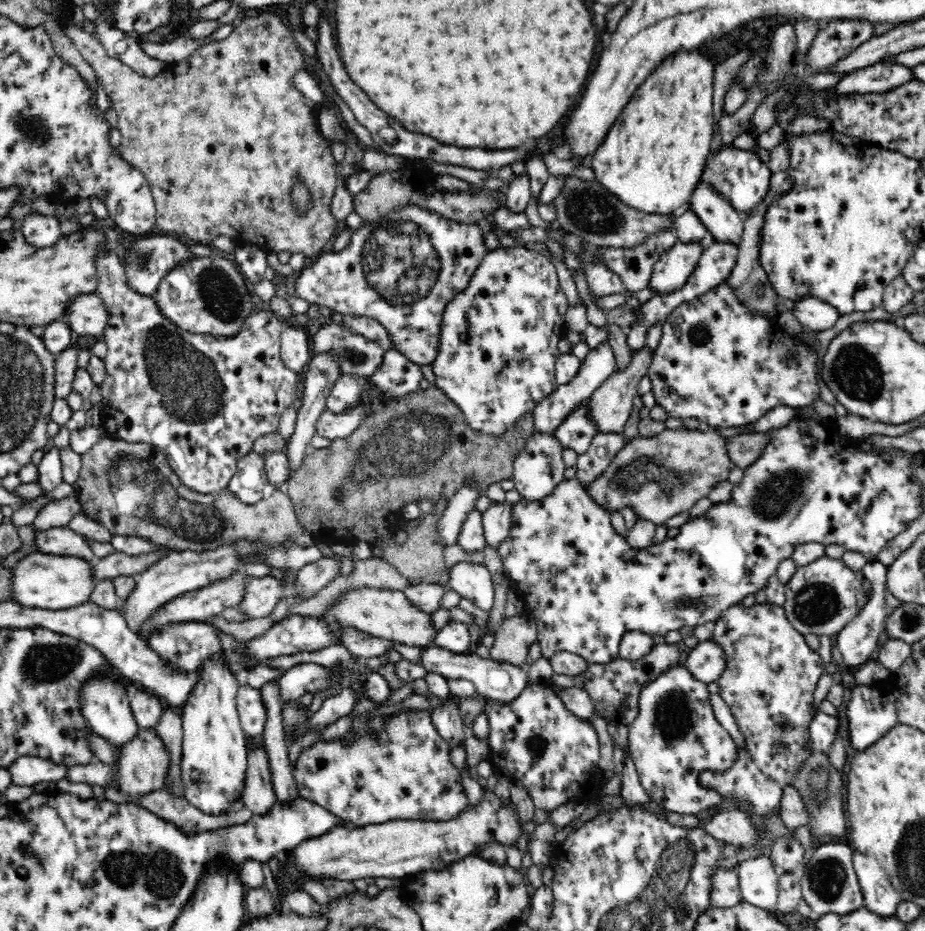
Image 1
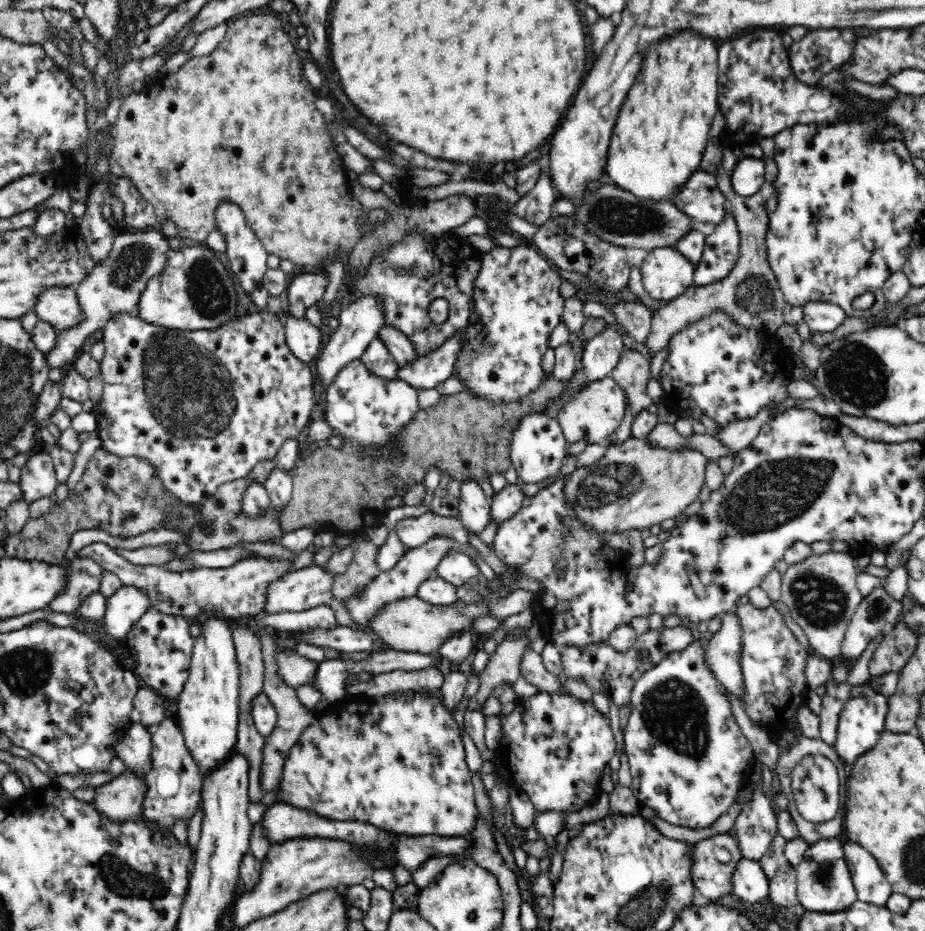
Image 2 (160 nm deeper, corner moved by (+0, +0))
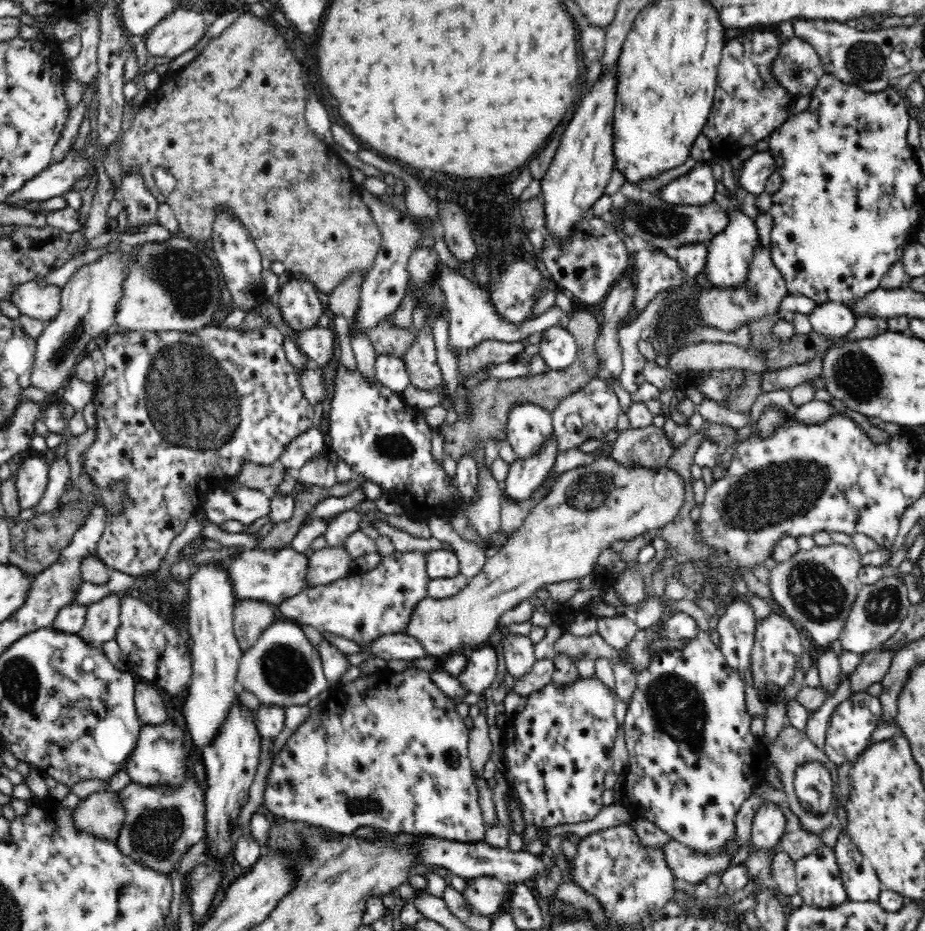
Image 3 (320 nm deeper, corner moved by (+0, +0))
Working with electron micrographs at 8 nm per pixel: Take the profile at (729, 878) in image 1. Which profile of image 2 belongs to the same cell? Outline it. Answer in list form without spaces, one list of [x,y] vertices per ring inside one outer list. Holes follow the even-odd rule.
[[[729,831],[696,842],[691,875],[701,901],[720,900],[732,894],[732,878],[740,859],[741,852]],[[716,846],[728,849],[731,860],[719,861],[714,854]]]

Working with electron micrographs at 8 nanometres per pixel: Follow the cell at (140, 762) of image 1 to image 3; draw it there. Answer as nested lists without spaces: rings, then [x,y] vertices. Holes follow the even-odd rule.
[[[100,790],[90,794],[75,808],[73,818],[80,829],[116,841],[126,820],[126,807],[121,792]]]

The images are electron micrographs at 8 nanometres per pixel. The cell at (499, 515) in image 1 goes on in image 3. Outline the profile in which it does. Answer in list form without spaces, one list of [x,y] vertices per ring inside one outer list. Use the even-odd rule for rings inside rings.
[[[552,436],[546,440],[540,449],[538,457],[533,457],[528,461],[517,460],[510,466],[507,478],[501,487],[505,499],[516,504],[522,500],[528,500],[534,494],[534,490],[544,482],[558,454],[555,437]]]

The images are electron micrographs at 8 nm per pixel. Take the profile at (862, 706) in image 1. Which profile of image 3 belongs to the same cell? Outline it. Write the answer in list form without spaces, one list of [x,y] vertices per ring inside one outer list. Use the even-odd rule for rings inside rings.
[[[864,690],[853,694],[838,706],[835,706],[825,739],[824,749],[828,758],[836,765],[842,766],[846,762],[854,762],[871,744],[874,732],[884,717],[884,707],[880,698],[872,696]]]

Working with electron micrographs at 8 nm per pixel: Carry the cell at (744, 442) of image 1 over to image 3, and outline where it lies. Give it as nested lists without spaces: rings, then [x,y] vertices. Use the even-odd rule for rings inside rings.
[[[652,424],[646,428],[630,428],[621,431],[613,442],[612,456],[617,459],[617,462],[624,463],[624,465],[638,463],[645,467],[662,467],[678,449],[678,446],[668,438],[668,434],[662,428]]]

